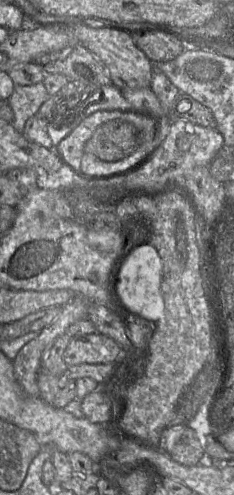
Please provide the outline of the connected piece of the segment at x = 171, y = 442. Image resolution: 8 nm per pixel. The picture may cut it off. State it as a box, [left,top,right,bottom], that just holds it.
[158,423,205,466]

